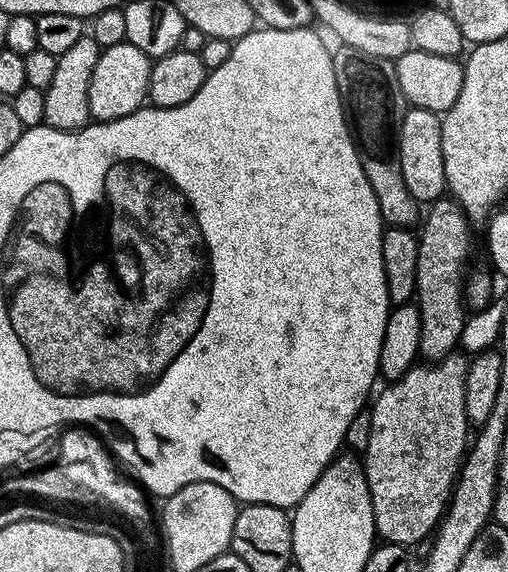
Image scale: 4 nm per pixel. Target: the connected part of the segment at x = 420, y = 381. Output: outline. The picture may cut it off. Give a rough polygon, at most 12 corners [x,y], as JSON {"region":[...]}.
{"region":[[469,357],[371,401],[364,477],[381,541],[433,535],[470,443]]}

